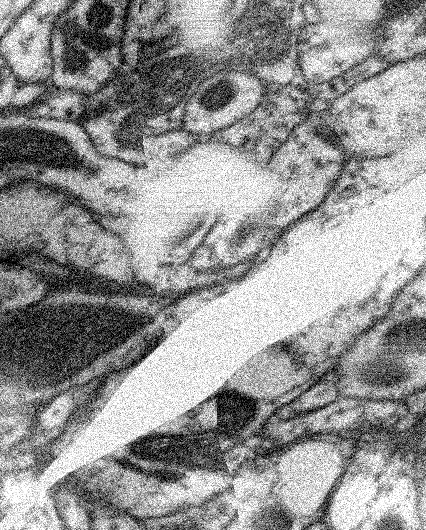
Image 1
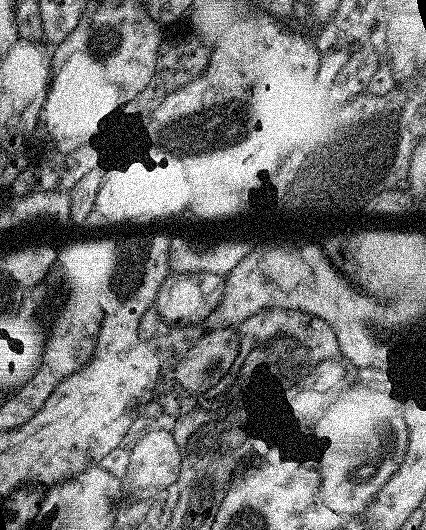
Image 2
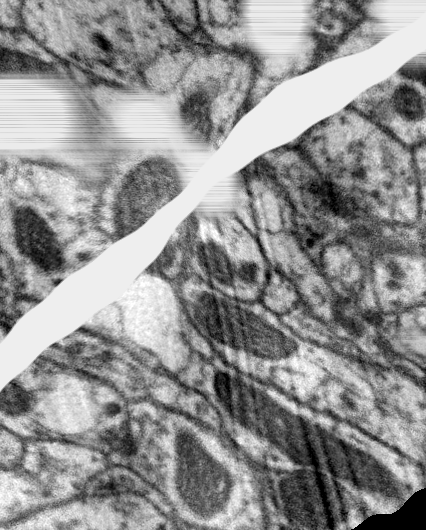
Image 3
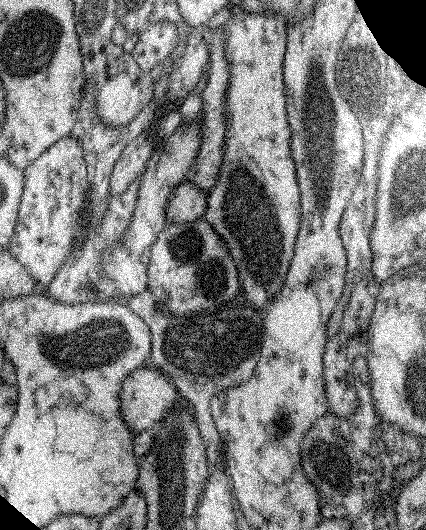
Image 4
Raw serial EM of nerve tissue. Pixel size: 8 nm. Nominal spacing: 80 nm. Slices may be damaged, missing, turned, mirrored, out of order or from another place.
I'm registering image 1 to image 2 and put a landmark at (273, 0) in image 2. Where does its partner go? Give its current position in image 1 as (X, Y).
(82, 527)

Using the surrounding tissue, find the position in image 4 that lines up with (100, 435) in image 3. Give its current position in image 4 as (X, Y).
(419, 292)

